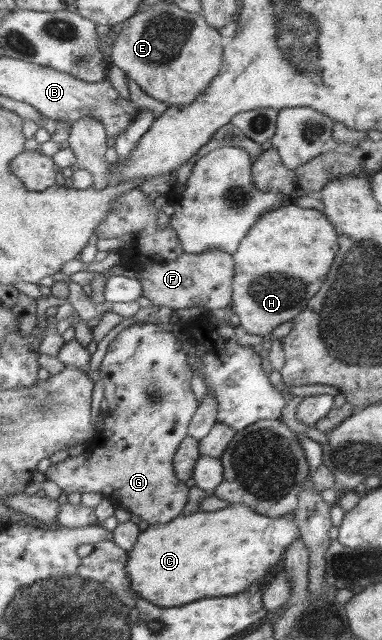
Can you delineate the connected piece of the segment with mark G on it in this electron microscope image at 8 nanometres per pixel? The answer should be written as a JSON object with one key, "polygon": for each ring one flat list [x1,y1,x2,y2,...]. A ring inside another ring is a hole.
{"polygon":[[150,322,135,323,120,331,107,348,95,380,101,380,108,409,104,411,104,428,88,440,84,452,64,461,53,460,46,479,54,481,64,493,102,493,114,508,138,515,150,526,160,526,182,513,189,498,189,487,175,477,174,453,184,437,199,402,190,387,192,369,188,355,182,350,183,339,177,332,168,332]]}

